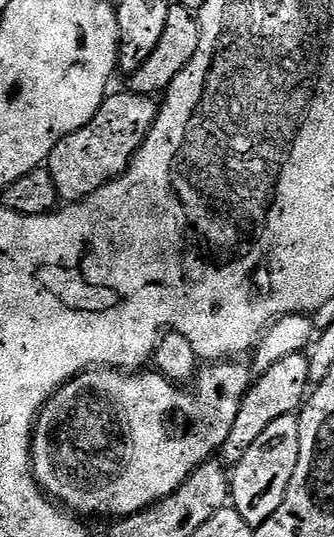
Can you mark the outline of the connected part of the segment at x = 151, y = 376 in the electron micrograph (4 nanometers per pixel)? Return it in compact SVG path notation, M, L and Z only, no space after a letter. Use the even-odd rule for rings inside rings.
M213 362L202 367L188 390L182 390L172 380L156 370L118 370L102 366L80 372L74 380L68 380L50 398L48 403L41 408L40 415L37 416L37 422L33 425L33 476L58 505L64 506L68 511L81 518L86 518L85 516L124 518L133 516L144 508L150 508L152 504L157 504L175 490L179 490L179 486L183 486L185 480L192 475L196 468L201 467L206 460L224 449L227 434L231 434L231 425L235 423L235 414L239 414L239 406L249 390L250 384L255 379L254 373L249 373L248 366L241 363L245 362ZM177 408L185 416L177 416Z

